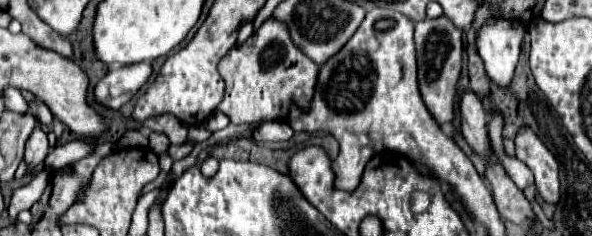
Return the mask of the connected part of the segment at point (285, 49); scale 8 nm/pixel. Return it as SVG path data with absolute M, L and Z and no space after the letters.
M273 17L267 19L243 45L233 47L219 63L219 73L225 81L225 99L219 103L231 123L255 123L261 119L285 121L291 99L307 109L311 91L315 89L319 65L311 63L287 37L287 27Z

